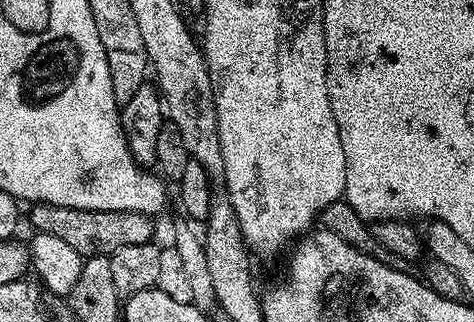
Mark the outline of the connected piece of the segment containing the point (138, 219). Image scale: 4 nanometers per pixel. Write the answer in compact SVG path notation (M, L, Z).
M31 204L31 224L35 232L53 234L61 238L68 246L73 246L77 254L88 256L110 256L111 253L121 250L121 246L141 246L152 243L156 221L143 212L133 210L77 210L73 206L53 206L52 204Z

